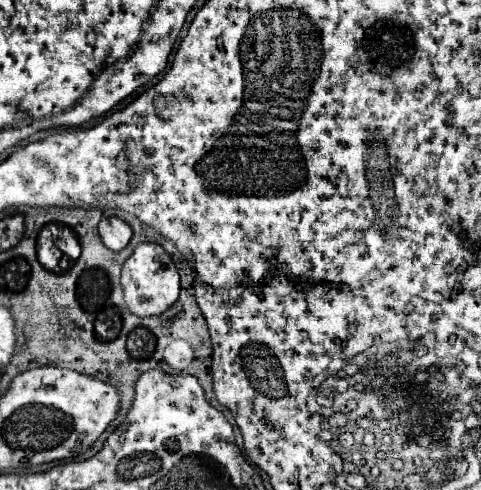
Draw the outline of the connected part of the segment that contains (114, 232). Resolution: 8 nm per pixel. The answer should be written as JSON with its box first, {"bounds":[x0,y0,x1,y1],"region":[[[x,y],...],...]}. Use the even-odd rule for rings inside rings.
{"bounds":[98,216,132,252],"region":[[[116,216],[100,220],[98,230],[100,230],[100,238],[102,238],[104,246],[114,250],[114,252],[122,250],[130,242],[130,238],[132,238],[130,224],[126,224],[124,220],[120,220]]]}

